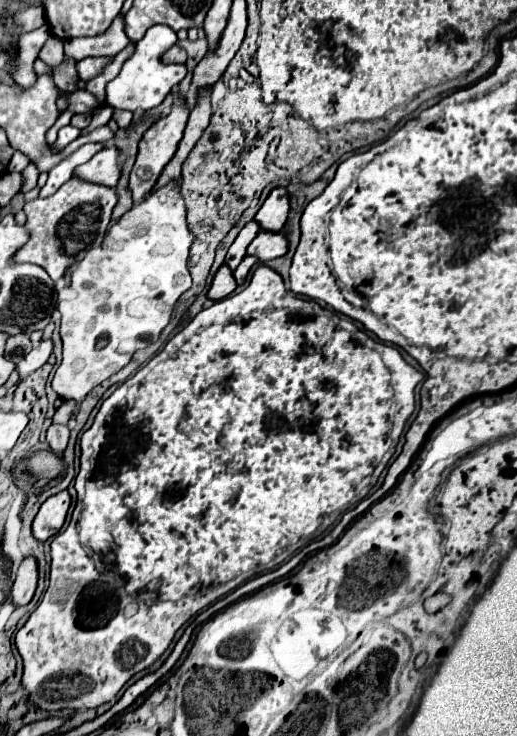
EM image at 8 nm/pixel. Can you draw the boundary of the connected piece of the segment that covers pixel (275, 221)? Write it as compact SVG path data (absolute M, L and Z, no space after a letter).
M277 187L269 193L267 201L263 203L263 207L257 211L255 221L259 223L259 227L263 231L275 231L279 233L287 221L287 213L289 213L289 195L287 189Z

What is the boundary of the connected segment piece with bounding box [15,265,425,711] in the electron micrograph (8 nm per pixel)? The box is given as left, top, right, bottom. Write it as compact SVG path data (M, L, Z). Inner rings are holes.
M259 265L255 269L249 285L243 291L233 293L197 313L191 323L163 347L161 353L157 353L103 401L93 427L81 439L81 467L79 475L75 477L77 503L69 527L51 541L49 587L39 607L15 635L15 645L25 665L23 687L29 693L29 701L43 711L85 711L115 699L119 689L135 673L147 669L157 657L161 657L175 631L197 611L231 593L246 579L249 581L285 563L317 529L318 536L325 532L340 514L364 499L371 484L373 486L378 480L395 452L407 417L415 409L415 385L424 379L425 375L411 367L395 347L373 339L369 347L361 341L361 337L357 337L355 331L345 329L335 313L323 309L311 299L297 299L291 295L283 285L281 275L267 265ZM129 603L137 603L137 611L131 617L125 617L125 607Z

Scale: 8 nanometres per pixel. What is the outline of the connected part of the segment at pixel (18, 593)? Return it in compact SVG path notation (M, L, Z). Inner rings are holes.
M33 557L23 559L21 567L15 573L15 581L11 587L11 603L15 607L23 607L33 599L37 587L37 561Z

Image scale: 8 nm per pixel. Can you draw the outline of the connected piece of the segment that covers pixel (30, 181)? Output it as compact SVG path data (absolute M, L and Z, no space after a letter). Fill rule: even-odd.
M29 161L29 165L25 167L25 171L21 173L23 175L23 193L27 193L27 191L31 191L35 185L37 185L37 177L39 177L39 169L35 167L35 163L31 163Z

